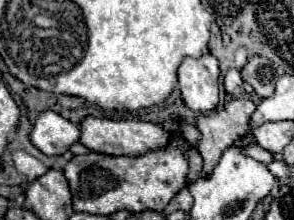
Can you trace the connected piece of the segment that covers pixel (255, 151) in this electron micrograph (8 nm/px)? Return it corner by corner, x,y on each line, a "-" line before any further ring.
253,143
251,147
247,147
247,155
251,155
253,159
257,159
257,161
261,161
261,163
273,163
273,155
267,153
267,149
259,147
257,143

